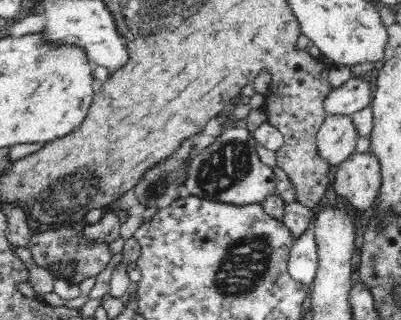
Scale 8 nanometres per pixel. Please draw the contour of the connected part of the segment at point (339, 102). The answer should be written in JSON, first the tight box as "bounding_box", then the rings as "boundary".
{"bounding_box":[324,77,372,115],"boundary":[[[352,77],[339,87],[333,88],[324,100],[328,115],[352,115],[372,104],[372,88],[362,77]]]}

